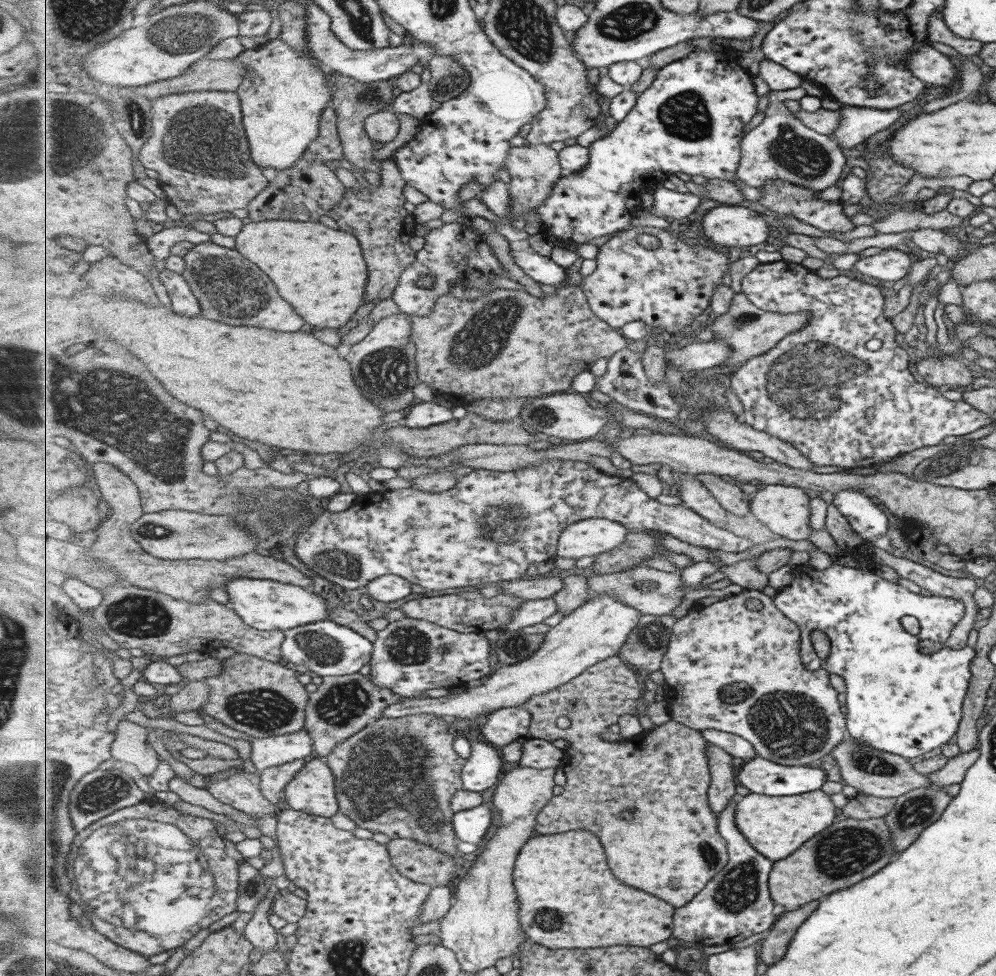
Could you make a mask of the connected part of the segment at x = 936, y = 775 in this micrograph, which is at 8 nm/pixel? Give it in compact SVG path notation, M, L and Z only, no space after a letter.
M977 746L968 752L950 757L941 768L927 774L927 778L929 778L931 785L944 789L948 785L959 784L965 771L978 760L978 757Z

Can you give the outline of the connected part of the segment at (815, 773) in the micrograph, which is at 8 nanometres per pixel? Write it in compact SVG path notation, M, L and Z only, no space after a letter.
M756 757L739 763L737 782L751 793L789 797L817 790L825 782L825 774L819 768L785 766Z

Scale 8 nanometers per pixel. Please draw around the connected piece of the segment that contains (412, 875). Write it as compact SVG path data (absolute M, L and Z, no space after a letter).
M411 838L390 839L387 845L393 864L407 878L427 883L431 888L453 884L455 881L453 853L442 852L431 844Z

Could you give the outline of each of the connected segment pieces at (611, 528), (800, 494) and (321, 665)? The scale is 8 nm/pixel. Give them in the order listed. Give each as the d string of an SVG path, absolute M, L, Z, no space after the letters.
M606 518L583 519L567 526L558 542L558 556L585 558L619 548L631 532L625 525Z
M763 485L751 500L751 512L773 532L791 540L808 539L813 545L826 554L833 554L836 543L823 529L815 530L815 510L811 510L811 494L795 486Z
M323 620L323 622L313 622L313 624L305 624L305 626L297 626L297 628L285 631L281 651L289 665L303 664L309 668L311 674L317 674L323 678L347 676L359 672L363 666L370 664L374 642L367 640L365 636L361 636L347 626L331 620Z

